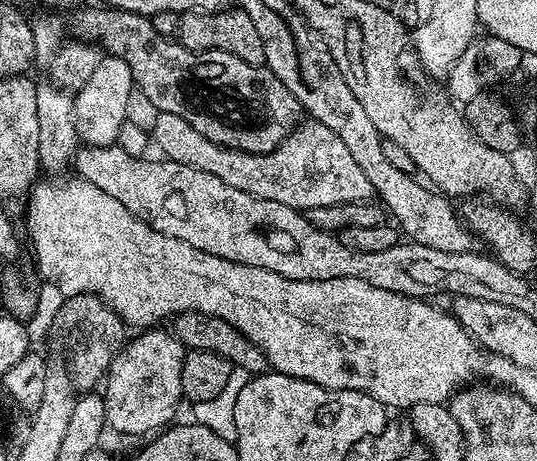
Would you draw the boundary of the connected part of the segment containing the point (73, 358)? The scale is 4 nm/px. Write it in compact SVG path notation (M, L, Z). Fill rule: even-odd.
M80 293L62 300L53 321L59 332L65 336L65 345L69 348L67 368L72 376L73 384L78 390L93 391L104 382L109 364L121 354L127 344L127 326L124 319L103 299L94 293Z

